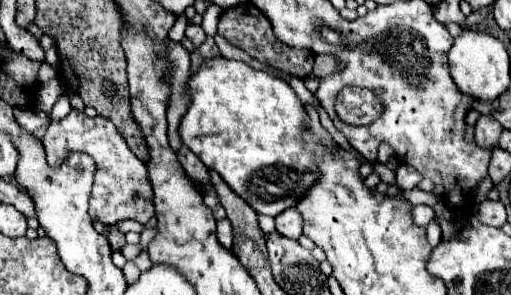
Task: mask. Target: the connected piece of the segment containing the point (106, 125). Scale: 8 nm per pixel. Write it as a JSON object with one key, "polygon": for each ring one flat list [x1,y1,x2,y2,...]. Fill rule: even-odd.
{"polygon":[[72,109,64,119,52,121,46,129,46,135,42,137,48,165,60,167,64,157,70,151,84,151,90,157,94,157,98,169,94,175,94,187,90,195,90,217,92,221,100,221,104,225,118,223,122,219,134,219,142,225,148,223,148,219,154,215,152,205,152,187,148,181,148,169,146,165,128,149,126,141,120,137,112,121,102,117,86,117,86,113]]}

